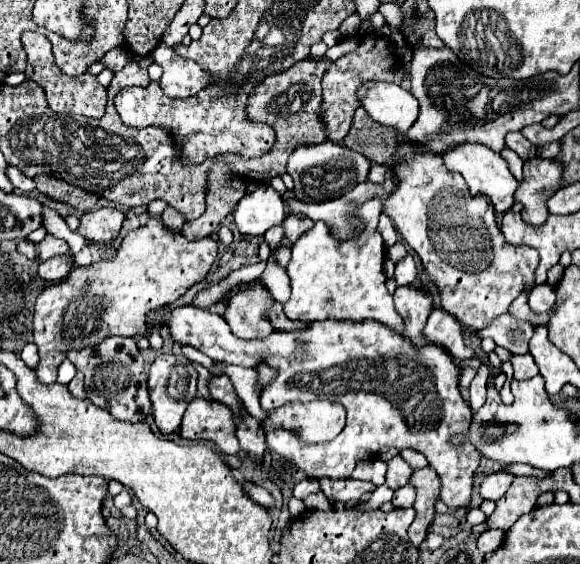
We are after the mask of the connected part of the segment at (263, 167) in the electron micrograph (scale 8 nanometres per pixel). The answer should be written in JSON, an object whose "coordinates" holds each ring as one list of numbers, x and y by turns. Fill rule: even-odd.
{"coordinates":[[304,59,294,63,290,69,266,77,262,83,254,87,254,91,248,95,246,103,246,117,254,123,266,123,274,129,276,141,272,149,260,157,260,159,242,159,234,155,234,171,240,175,246,175,252,181,268,183,272,177,282,177,286,173,286,161,288,155,300,147,300,145,318,145,326,139,326,131,322,127,322,121,318,119,318,107,322,103,322,75,326,73,326,67,330,63,326,61,312,61]]}

